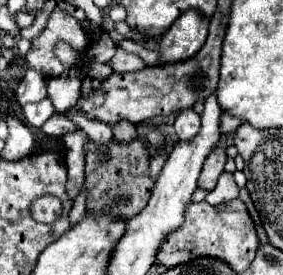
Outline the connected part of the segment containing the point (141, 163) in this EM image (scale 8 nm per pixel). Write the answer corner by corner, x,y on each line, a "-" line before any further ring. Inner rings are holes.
136,138
130,144
110,142
108,152
110,152
110,160
100,162
96,154
96,144
94,142
86,144
86,186
88,186
86,208
90,210
110,208
114,216
120,214
124,218
132,218
146,208
152,186
154,186
154,182
148,176
150,150
140,138
-
122,170
124,170
124,176
122,176

